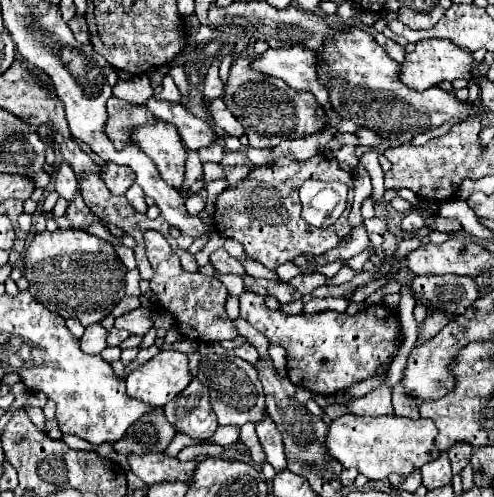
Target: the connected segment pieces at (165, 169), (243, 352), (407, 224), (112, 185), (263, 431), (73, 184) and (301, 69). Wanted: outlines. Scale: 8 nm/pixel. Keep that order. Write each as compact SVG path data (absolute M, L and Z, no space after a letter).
M155 122L155 126L143 126L131 136L137 146L153 160L161 178L181 192L183 170L187 162L187 148L181 142L175 126Z
M243 344L243 346L241 346L241 348L237 348L235 352L237 352L235 356L239 356L239 358L247 360L249 364L257 366L257 362L259 362L259 356L257 356L257 350L255 350L251 344Z
M411 210L409 214L405 214L403 222L401 222L401 228L403 230L415 230L415 228L423 228L423 214L419 210Z
M105 162L99 168L99 178L107 184L107 188L113 194L125 194L129 190L129 186L135 182L135 172L129 166Z
M265 412L263 420L259 420L255 424L257 428L257 436L259 442L263 446L263 452L267 456L267 462L277 470L285 470L287 468L287 460L285 460L285 448L283 448L283 438L279 436L279 430L275 426L275 422L271 420L271 416Z
M61 162L55 172L51 174L53 186L59 192L59 196L63 196L65 200L71 200L77 192L77 176L73 172L71 166L67 166L67 162Z
M289 46L289 48L269 48L267 52L255 56L249 64L253 70L281 78L293 90L311 92L317 102L329 110L327 90L317 80L317 56L313 50L303 46Z

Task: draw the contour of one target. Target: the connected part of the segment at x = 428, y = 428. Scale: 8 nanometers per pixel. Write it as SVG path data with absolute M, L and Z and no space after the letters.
M343 414L333 418L333 422L327 428L327 440L325 450L331 458L343 464L343 468L357 468L359 474L367 476L369 480L383 480L391 472L395 474L411 474L411 470L421 468L425 462L431 462L439 452L435 450L435 424L427 418L405 418L405 416L357 416L357 414Z

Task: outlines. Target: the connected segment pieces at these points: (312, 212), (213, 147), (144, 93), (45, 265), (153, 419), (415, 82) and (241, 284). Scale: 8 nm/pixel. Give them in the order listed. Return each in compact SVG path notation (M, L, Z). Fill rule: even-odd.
M307 180L299 188L299 196L303 204L303 220L315 228L327 228L345 210L347 186L341 182Z
M213 142L205 148L199 150L199 156L201 156L201 162L221 162L221 158L225 156L225 148L221 146L221 142Z
M141 74L141 76L133 76L127 82L119 82L113 88L113 94L127 102L147 102L147 98L153 94L153 88L151 88L149 76Z
M43 230L43 232L35 232L31 244L27 246L25 252L25 268L23 268L23 276L29 280L29 292L39 298L39 302L43 302L43 306L47 306L49 310L57 312L61 318L69 318L75 316L79 318L79 322L83 326L101 322L105 316L111 314L111 310L115 308L115 304L125 296L125 278L127 268L123 266L123 262L117 258L115 248L89 234L83 230Z
M155 406L151 412L143 414L127 434L115 442L115 450L121 454L149 454L159 452L169 446L175 436L175 428L167 422L161 406Z
M431 38L431 40L417 42L415 50L405 56L405 62L401 64L401 70L399 70L399 80L405 86L411 86L415 90L425 90L425 88L437 86L443 80L449 80L449 82L455 80L455 78L469 80L473 76L473 72L475 72L475 66L477 66L477 62L473 60L471 52L451 44L449 40Z
M215 270L215 276L223 282L223 286L227 288L227 292L231 296L239 296L239 294L245 292L245 276L239 276L239 274L223 274L219 270Z

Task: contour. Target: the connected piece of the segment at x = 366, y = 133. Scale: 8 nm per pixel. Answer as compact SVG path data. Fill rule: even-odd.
M361 126L361 128L355 132L355 136L359 138L359 144L363 144L363 146L375 146L375 144L381 144L381 142L383 142L381 136L377 136L373 130L369 130L369 128L365 128L365 126Z

